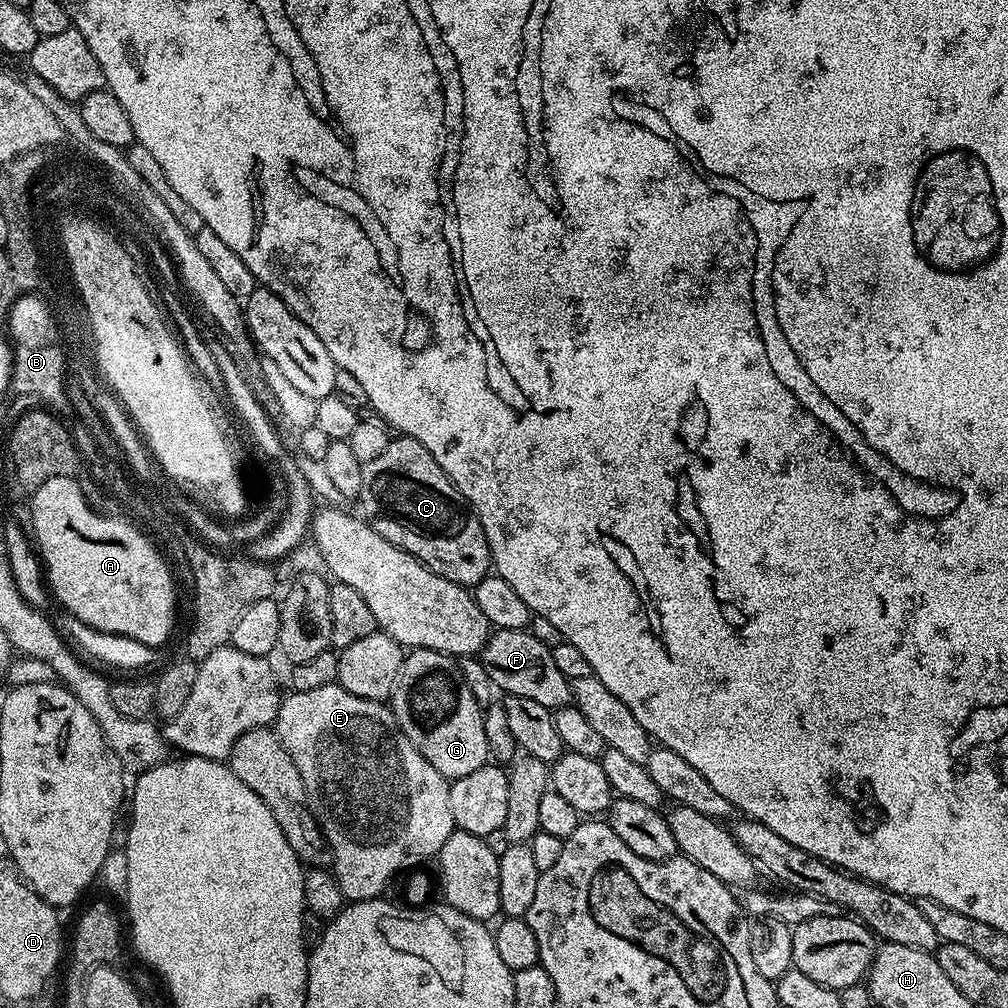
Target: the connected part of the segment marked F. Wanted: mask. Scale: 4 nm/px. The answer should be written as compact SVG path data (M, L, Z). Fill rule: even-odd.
M497 628L488 637L482 649L484 669L501 693L522 698L534 698L541 706L550 709L566 708L572 704L572 686L568 679L554 666L552 649L538 642L531 631L519 628L506 630Z

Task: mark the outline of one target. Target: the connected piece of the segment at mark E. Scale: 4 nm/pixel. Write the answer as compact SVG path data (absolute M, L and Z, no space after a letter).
M337 683L321 686L319 690L289 691L281 699L280 709L274 721L274 731L280 737L282 746L286 746L290 758L294 758L294 766L298 766L298 774L302 774L302 782L308 795L308 806L312 809L314 818L320 824L322 834L328 843L328 850L332 854L330 868L342 890L345 901L377 899L383 893L380 891L383 888L385 891L395 880L396 873L409 862L424 862L420 860L426 859L427 856L439 857L446 838L450 838L450 834L457 831L454 814L450 814L450 790L448 789L450 781L442 774L438 774L438 770L434 770L434 766L430 766L430 762L426 762L426 758L422 758L422 754L418 754L418 750L414 750L410 738L406 738L406 734L402 734L391 707L385 706L381 701L358 698Z

